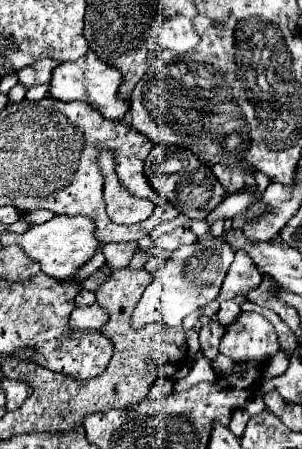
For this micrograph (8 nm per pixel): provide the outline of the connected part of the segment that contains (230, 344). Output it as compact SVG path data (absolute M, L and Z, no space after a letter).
M242 312L232 324L226 326L220 338L220 352L234 362L260 362L268 364L280 350L274 326L256 312Z

